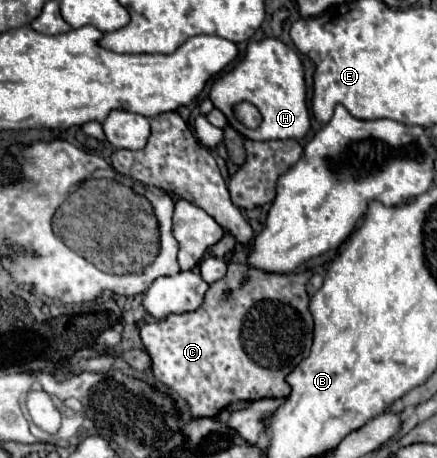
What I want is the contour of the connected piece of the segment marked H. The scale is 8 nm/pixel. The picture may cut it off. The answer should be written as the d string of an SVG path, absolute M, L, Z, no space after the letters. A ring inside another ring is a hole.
M263 39L257 43L249 43L245 57L241 63L219 77L209 93L213 105L223 111L229 125L235 127L243 137L253 141L271 141L271 139L297 139L301 141L311 127L309 109L305 103L305 79L303 79L303 65L297 53L281 43L279 39ZM237 103L251 103L259 109L263 121L257 129L247 129L235 115L233 107Z

